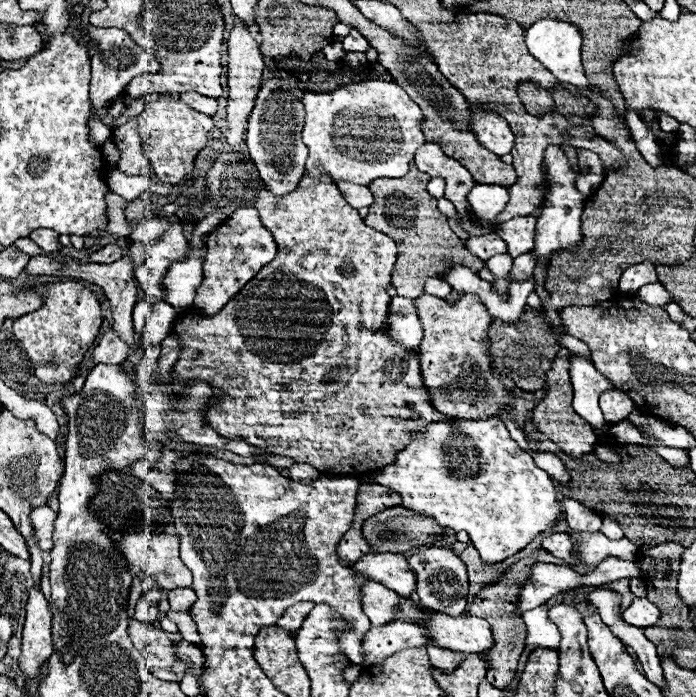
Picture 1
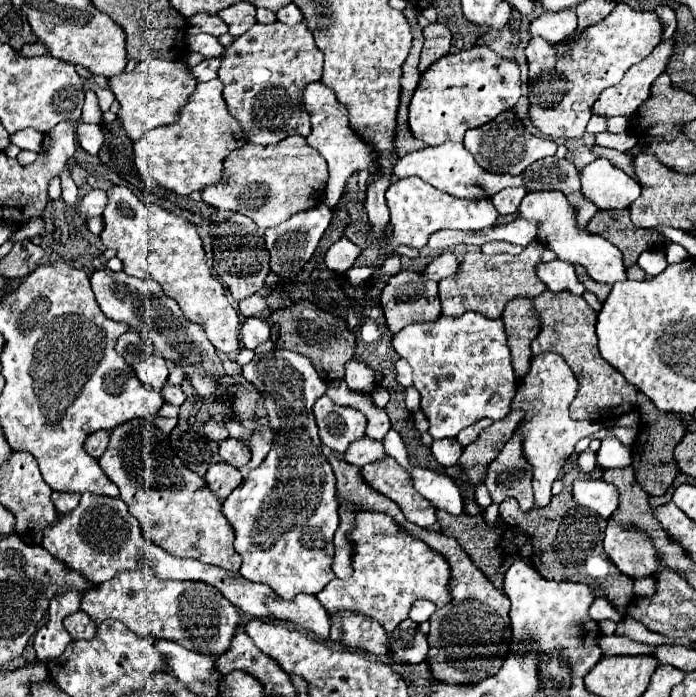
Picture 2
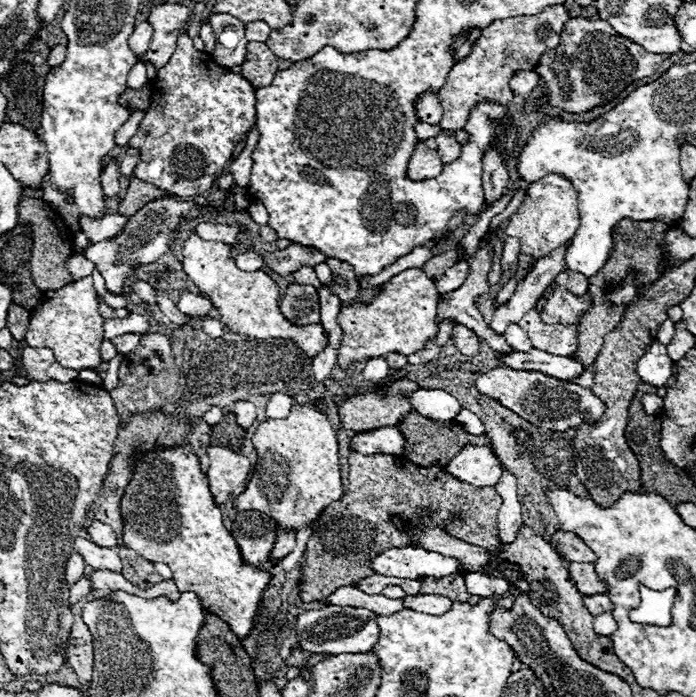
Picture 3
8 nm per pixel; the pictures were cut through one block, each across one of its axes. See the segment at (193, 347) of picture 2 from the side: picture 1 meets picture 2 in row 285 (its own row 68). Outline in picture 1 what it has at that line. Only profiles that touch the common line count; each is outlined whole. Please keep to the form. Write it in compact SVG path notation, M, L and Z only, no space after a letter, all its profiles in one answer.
M90 24L86 28L86 34L90 40L98 44L98 52L92 56L92 82L90 82L90 104L94 112L100 112L108 100L116 98L124 90L128 80L132 80L134 76L144 74L144 72L158 72L156 56L136 46L124 30L98 28Z

